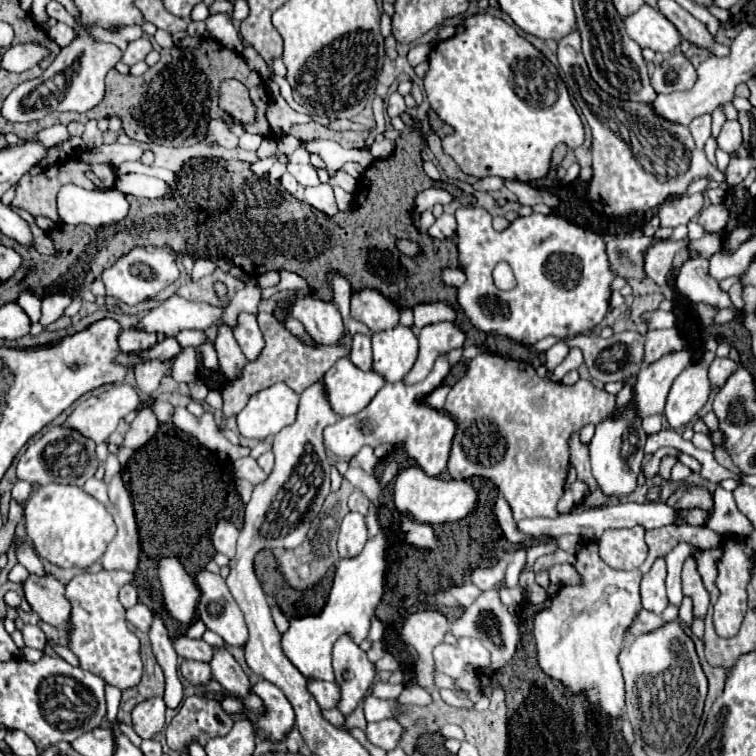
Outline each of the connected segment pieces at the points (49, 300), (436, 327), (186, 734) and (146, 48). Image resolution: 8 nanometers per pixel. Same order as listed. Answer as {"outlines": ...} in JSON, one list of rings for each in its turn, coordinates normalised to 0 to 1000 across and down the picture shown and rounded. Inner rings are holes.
{"outlines":[[[[62,392],[60,399],[54,402],[54,429],[65,431],[67,426],[73,426],[83,410],[94,402],[94,392]]],[[[581,426],[562,431],[554,439],[554,474],[541,495],[533,500],[536,508],[557,505],[573,487],[575,476],[597,466],[599,460],[610,460],[615,452],[615,442],[597,426]]],[[[250,921],[242,926],[234,947],[221,960],[218,974],[224,989],[239,995],[255,976],[271,987],[271,979],[298,974],[303,963],[308,963],[308,950],[292,939],[290,929],[271,921]]],[[[189,48],[189,50],[184,50],[184,53],[179,53],[179,56],[173,56],[173,58],[168,61],[168,66],[163,69],[163,77],[160,77],[160,79],[163,79],[168,87],[176,87],[179,82],[192,79],[192,74],[194,74],[200,66],[202,66],[200,56]]]]}

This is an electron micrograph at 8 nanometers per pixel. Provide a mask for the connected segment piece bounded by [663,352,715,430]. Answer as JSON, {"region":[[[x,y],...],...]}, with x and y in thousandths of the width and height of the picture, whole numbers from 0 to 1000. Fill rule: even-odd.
{"region":[[[935,466],[927,479],[909,484],[890,503],[885,524],[882,524],[880,545],[877,545],[890,569],[909,563],[935,532],[938,513],[940,513],[935,503],[935,487],[938,487],[938,476],[943,474],[946,468]]]}

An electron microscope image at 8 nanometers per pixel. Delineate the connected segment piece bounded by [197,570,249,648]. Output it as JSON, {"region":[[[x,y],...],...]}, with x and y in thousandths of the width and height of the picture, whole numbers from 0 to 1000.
{"region":[[[269,754],[261,759],[261,772],[266,772],[263,817],[271,831],[290,839],[300,854],[321,857],[329,836],[298,767],[290,759]]]}

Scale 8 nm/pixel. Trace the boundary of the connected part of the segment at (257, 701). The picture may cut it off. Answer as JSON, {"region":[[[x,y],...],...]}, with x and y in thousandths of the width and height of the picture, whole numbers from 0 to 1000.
{"region":[[[300,857],[284,860],[284,868],[279,873],[279,886],[282,897],[300,910],[308,921],[319,923],[319,929],[335,942],[335,944],[348,944],[348,929],[340,918],[332,915],[332,902],[327,892],[319,886],[319,881],[311,876],[311,870],[300,862]]]}

